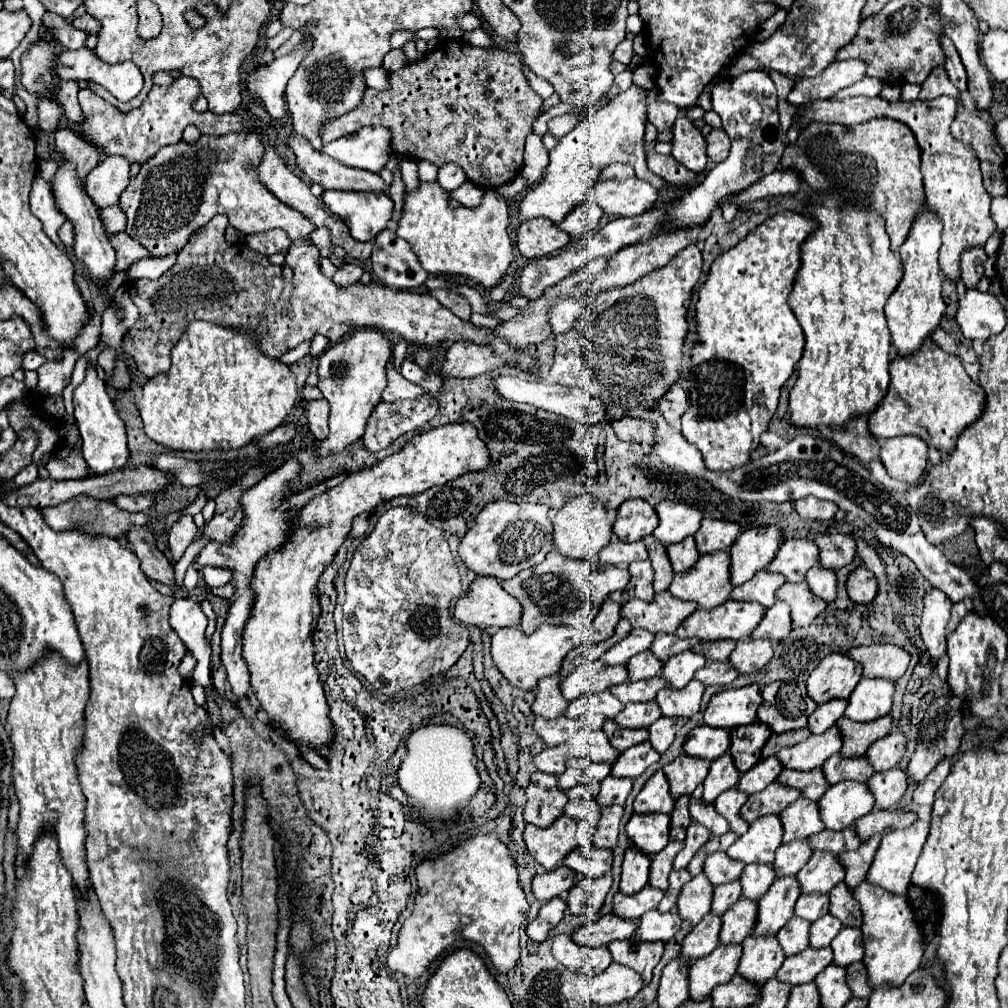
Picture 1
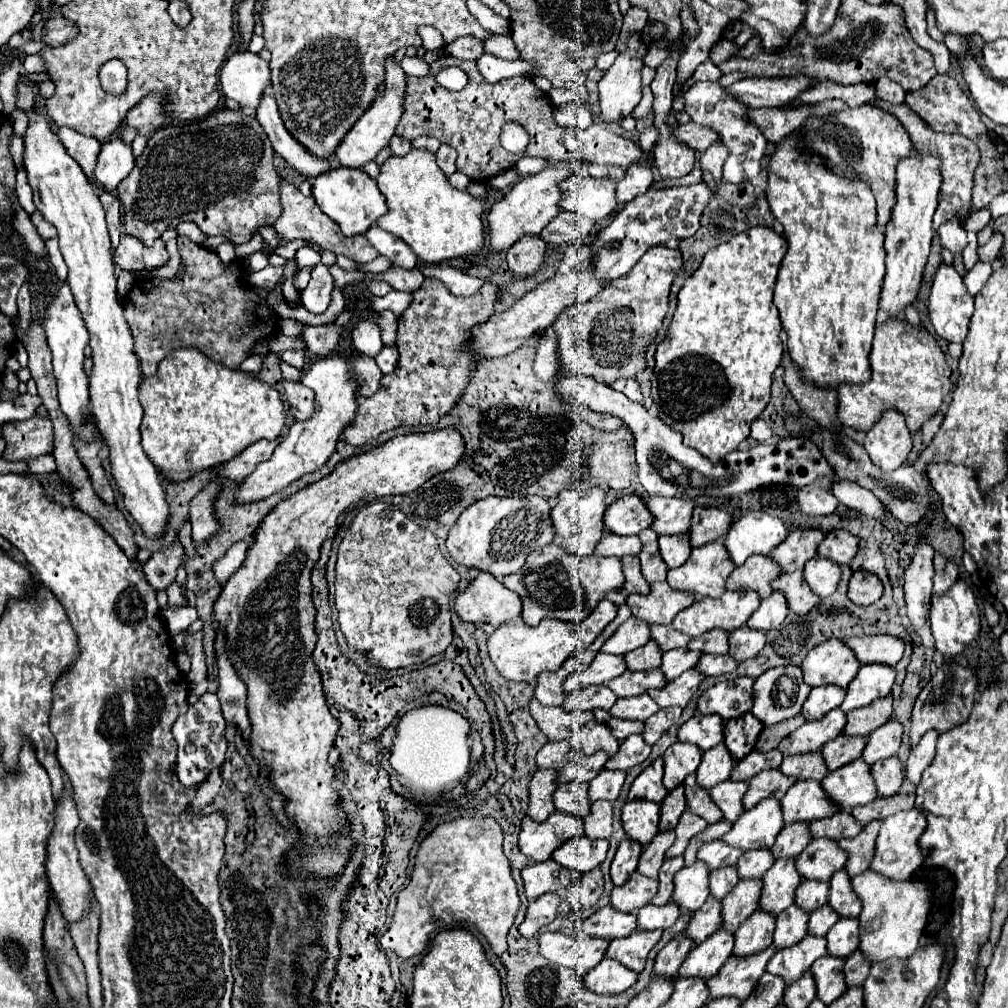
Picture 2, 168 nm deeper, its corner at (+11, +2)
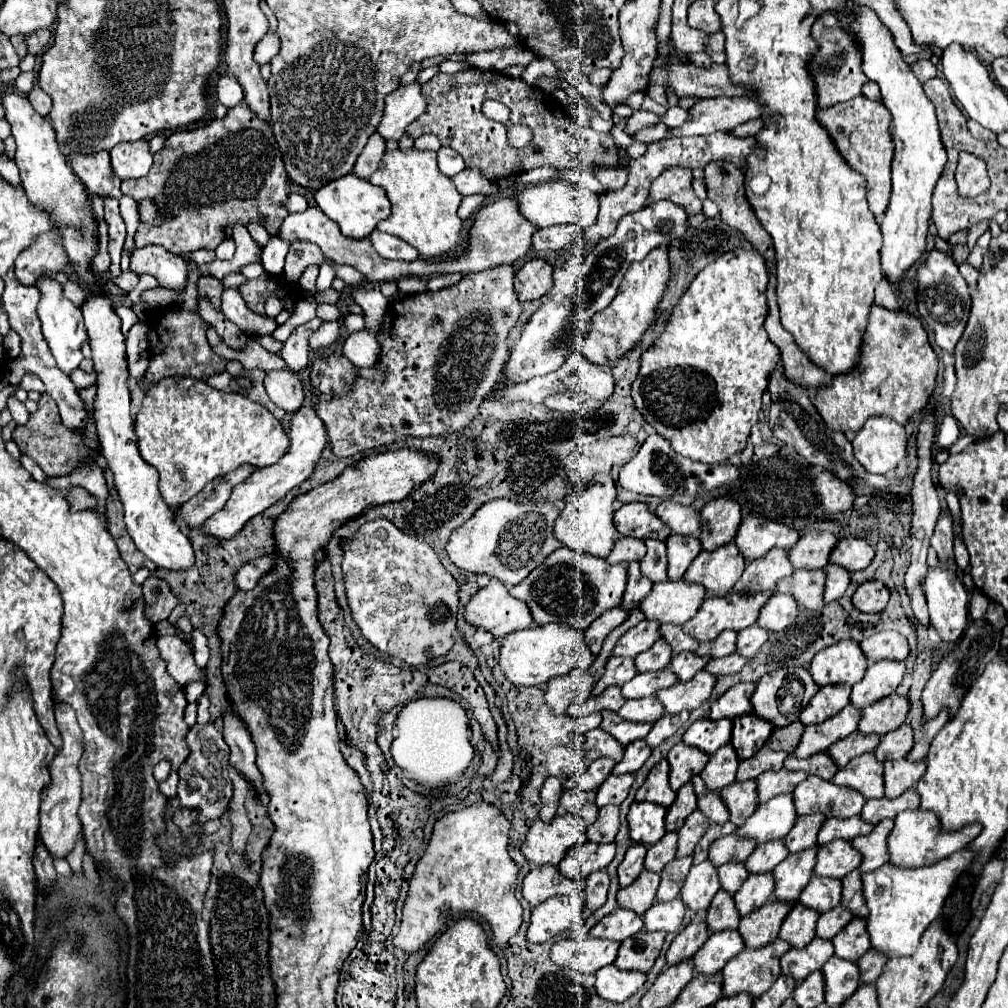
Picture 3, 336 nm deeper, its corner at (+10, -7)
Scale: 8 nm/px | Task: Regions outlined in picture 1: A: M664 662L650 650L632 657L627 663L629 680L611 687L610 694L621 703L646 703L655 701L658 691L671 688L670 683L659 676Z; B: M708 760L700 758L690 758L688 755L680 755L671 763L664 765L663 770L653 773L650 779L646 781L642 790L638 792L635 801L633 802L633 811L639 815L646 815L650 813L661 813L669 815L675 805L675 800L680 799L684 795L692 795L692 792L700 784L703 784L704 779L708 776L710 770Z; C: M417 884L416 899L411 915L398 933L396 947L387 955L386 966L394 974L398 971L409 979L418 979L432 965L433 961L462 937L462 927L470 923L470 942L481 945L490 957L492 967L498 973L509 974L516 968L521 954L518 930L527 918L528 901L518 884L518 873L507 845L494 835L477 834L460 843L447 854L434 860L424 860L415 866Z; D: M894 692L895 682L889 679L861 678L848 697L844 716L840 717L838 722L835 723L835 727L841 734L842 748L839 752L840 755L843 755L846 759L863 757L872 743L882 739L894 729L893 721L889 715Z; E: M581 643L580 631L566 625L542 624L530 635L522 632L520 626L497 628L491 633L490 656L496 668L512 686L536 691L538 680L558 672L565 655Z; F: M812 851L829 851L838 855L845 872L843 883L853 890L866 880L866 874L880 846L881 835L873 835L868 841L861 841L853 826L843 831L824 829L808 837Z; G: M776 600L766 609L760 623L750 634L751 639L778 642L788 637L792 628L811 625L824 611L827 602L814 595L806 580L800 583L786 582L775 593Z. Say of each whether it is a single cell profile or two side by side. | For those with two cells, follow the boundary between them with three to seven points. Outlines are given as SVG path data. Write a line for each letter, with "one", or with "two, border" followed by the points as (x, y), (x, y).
A: two, border (658, 676), (643, 679), (628, 680)
B: two, border (663, 770), (669, 792), (674, 800)
C: one
D: two, border (888, 715), (885, 714), (866, 722), (858, 722), (844, 716)
E: one
F: two, border (863, 842), (855, 849), (844, 850), (837, 854)
G: two, border (777, 600), (782, 600), (789, 607), (790, 622), (793, 627)

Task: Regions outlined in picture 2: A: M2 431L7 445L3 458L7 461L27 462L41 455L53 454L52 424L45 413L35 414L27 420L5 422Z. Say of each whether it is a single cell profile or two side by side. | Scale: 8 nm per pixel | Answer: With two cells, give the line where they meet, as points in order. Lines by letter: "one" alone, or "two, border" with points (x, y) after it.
A: one

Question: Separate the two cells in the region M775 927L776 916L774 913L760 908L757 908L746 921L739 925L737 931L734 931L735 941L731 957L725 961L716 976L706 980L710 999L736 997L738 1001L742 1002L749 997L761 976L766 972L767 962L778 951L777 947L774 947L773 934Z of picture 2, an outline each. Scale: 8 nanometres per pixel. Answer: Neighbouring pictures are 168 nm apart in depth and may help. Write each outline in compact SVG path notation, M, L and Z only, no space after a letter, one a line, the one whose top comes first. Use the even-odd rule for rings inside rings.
M757 908L739 925L737 931L734 931L733 956L754 956L770 948L774 944L775 927L774 913Z
M772 944L767 950L754 956L732 954L717 975L706 980L710 999L736 997L740 1002L745 1001L766 972L767 962L776 951L778 951L777 947Z

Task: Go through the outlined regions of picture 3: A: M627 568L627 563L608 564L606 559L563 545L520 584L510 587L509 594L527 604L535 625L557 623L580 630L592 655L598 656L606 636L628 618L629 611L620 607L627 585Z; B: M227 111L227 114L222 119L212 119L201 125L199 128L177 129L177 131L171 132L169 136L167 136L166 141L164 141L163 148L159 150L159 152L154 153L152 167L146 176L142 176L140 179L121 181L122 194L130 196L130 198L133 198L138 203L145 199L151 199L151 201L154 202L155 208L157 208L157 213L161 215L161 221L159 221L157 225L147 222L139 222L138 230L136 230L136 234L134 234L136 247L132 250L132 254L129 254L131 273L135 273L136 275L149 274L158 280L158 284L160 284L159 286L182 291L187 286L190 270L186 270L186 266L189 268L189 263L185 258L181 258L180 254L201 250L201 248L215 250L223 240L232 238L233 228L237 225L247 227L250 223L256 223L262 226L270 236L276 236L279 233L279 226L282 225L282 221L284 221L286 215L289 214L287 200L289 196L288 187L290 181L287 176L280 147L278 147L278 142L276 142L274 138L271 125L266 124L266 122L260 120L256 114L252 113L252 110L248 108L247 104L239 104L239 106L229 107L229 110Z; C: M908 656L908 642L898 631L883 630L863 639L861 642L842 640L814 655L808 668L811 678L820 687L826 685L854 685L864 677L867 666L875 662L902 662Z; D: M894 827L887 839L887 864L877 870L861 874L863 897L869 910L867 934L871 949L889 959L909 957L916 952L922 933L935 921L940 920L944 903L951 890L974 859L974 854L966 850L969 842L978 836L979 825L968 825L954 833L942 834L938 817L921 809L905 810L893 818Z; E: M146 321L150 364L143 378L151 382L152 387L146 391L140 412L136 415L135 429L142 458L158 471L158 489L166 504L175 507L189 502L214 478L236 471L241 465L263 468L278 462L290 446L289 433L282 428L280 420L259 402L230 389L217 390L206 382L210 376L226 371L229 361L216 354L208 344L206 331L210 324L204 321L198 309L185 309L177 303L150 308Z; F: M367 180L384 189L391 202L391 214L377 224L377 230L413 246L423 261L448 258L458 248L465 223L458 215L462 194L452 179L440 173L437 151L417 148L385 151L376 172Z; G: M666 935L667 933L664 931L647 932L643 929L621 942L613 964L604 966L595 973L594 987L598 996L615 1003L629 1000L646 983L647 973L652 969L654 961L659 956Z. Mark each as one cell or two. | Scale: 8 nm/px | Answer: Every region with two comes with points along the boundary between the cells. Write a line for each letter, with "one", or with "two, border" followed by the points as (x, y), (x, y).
A: two, border (619, 607), (612, 607), (603, 612), (585, 630), (585, 633)
B: two, border (135, 248), (149, 244), (159, 244), (179, 255)
C: two, border (859, 642), (858, 647), (869, 664)
D: two, border (964, 849), (960, 848), (940, 861), (920, 867), (898, 867), (887, 864)
E: two, border (205, 381), (196, 377), (170, 375), (162, 377), (152, 385)
F: one
G: two, border (612, 965), (619, 969), (637, 971), (646, 975)

